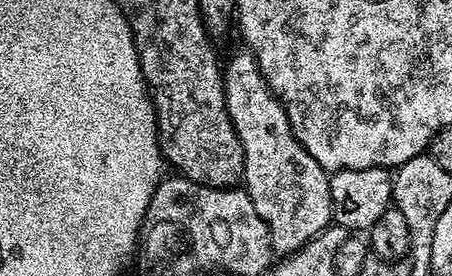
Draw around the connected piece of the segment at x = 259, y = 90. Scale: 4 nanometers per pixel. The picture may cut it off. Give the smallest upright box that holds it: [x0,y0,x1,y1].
[222,48,332,256]

